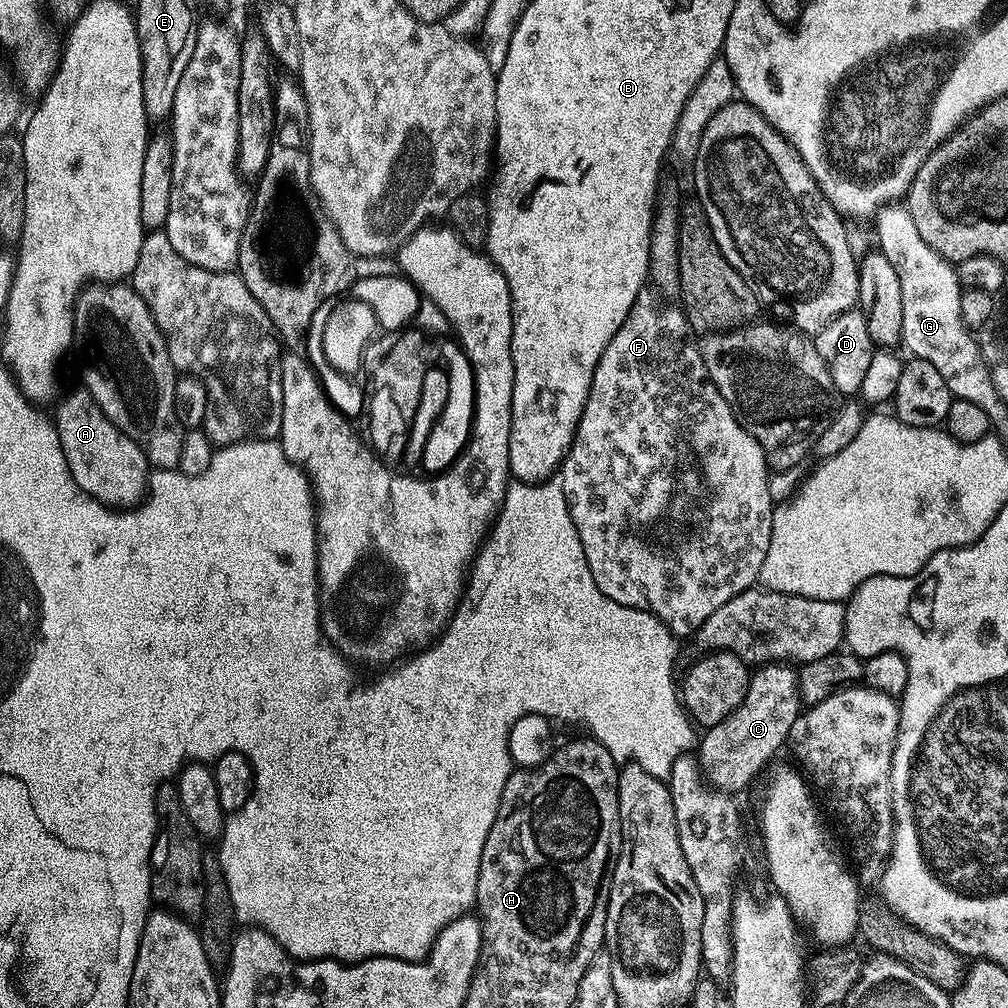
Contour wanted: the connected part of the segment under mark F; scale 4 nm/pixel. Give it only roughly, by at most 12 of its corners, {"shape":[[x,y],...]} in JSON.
{"shape":[[639,292],[559,469],[606,598],[683,638],[761,579],[762,446]]}

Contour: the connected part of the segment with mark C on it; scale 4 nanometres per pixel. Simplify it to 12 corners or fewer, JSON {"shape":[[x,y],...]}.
{"shape":[[757,667],[699,737],[709,788],[737,794],[802,711],[797,669]]}

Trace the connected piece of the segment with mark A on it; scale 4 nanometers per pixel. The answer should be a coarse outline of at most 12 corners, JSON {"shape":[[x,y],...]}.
{"shape":[[87,390],[54,423],[74,482],[109,510],[145,499],[144,451]]}

